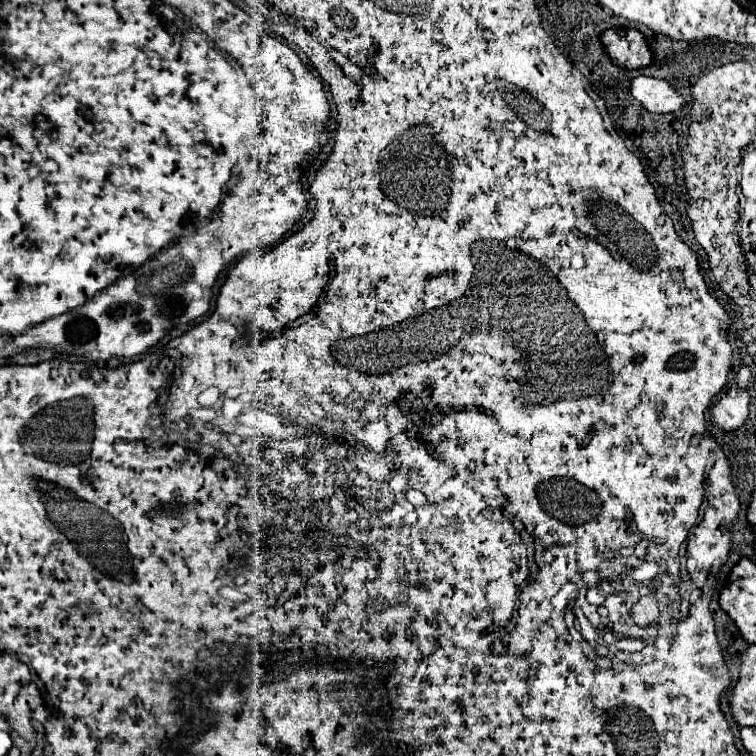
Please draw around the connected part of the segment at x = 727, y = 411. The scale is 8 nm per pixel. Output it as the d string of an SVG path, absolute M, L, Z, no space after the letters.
M732 386L712 408L712 422L722 430L740 428L750 412L750 388Z

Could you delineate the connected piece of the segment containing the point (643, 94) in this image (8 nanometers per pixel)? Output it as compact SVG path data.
M638 76L632 80L630 94L648 110L658 114L676 112L686 106L684 96L666 80L662 78L648 78Z

